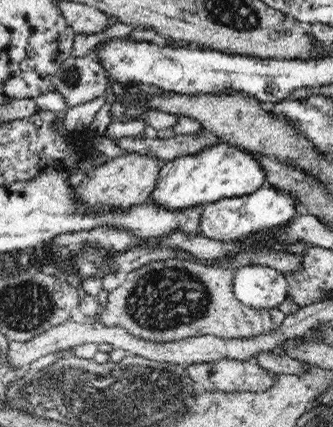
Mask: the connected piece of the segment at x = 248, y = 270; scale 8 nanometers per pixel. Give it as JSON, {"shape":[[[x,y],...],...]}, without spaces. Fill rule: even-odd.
{"shape":[[[248,265],[234,270],[235,297],[255,309],[271,309],[288,296],[286,275],[267,265]]]}

